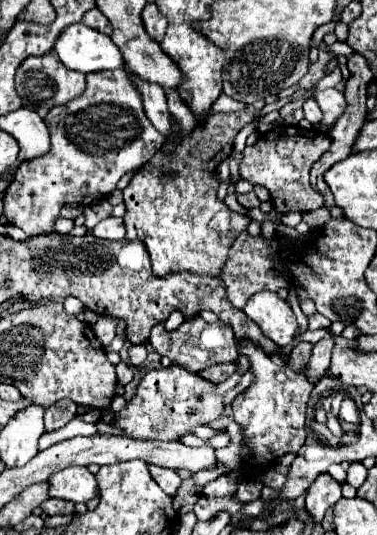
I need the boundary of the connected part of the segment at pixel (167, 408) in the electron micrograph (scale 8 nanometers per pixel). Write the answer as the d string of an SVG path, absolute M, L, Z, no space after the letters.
M171 365L169 369L149 371L141 379L131 403L115 415L113 425L135 439L177 441L181 435L189 433L191 427L207 425L223 413L223 397L215 395L213 389L213 383L177 365Z

